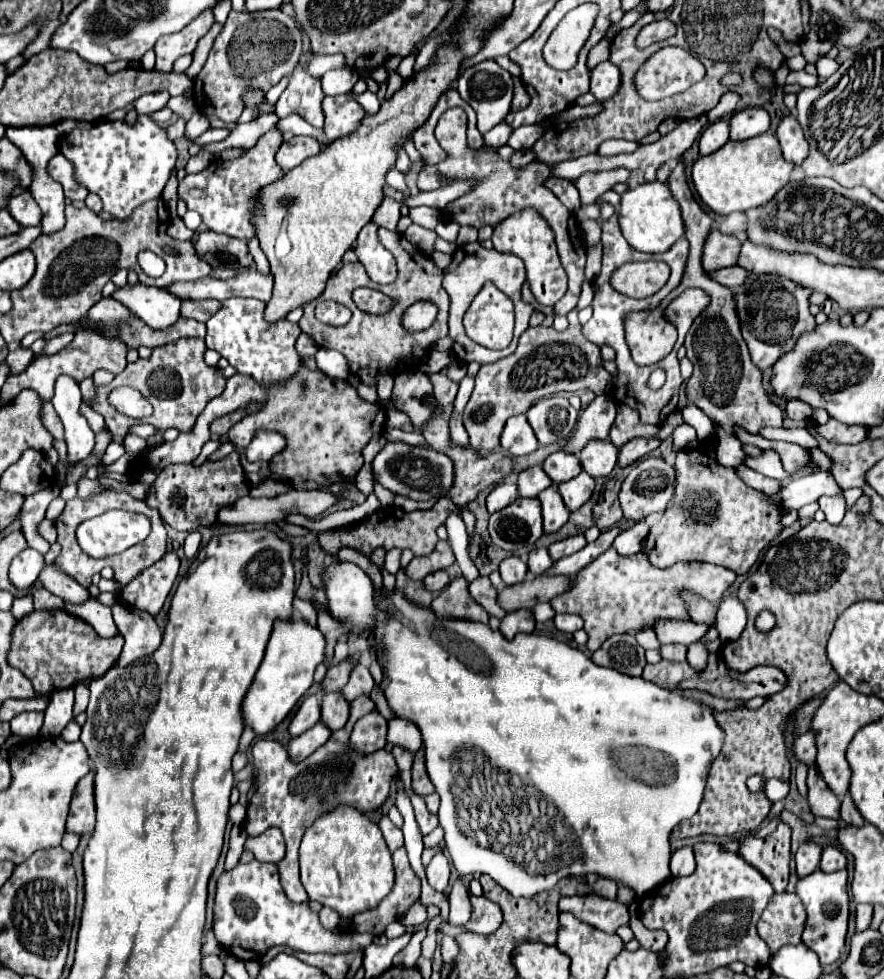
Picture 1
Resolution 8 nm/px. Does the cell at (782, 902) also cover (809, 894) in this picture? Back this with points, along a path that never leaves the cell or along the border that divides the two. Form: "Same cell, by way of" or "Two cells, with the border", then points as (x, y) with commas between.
Two cells, with the border (793, 891), (798, 895), (798, 898), (803, 902), (803, 905), (805, 906), (805, 911), (807, 912), (807, 920), (803, 931), (802, 942)

